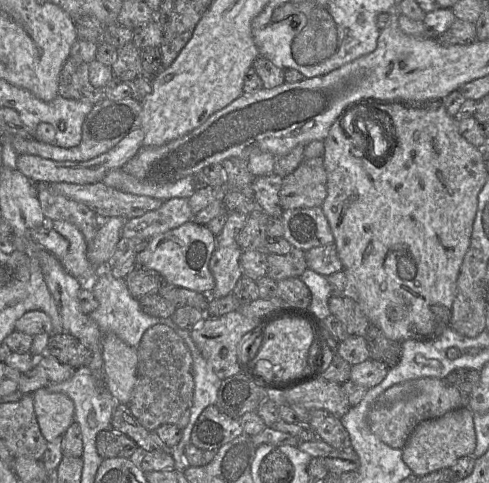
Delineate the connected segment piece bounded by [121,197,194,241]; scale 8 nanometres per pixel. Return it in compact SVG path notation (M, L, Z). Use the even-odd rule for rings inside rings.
M171 198L160 208L128 219L121 230L121 237L148 241L152 237L177 228L193 219L188 199Z

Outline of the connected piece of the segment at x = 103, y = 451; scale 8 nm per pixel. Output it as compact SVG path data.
M111 428L97 435L96 449L103 459L136 458L138 465L139 459L146 453L131 438Z

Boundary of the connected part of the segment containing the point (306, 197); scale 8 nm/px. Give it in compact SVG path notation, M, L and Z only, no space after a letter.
M323 157L303 159L297 169L283 177L279 192L283 210L320 207L327 196L327 173Z

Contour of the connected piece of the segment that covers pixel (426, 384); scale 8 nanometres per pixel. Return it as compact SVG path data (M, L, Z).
M422 377L395 384L374 401L367 415L368 425L375 436L392 448L402 449L414 428L423 420L438 418L468 406L469 395L435 377Z

